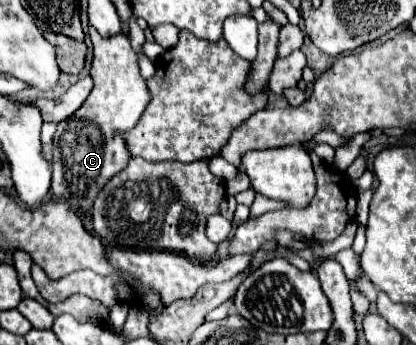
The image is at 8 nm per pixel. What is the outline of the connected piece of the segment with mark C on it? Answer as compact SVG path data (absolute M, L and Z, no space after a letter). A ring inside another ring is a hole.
M90 30L90 38L94 44L90 70L94 88L86 102L70 118L58 124L52 158L52 196L54 200L66 202L78 214L90 214L96 194L110 178L128 166L132 154L122 134L136 126L150 98L128 36L116 34L112 38L102 38L96 30ZM94 126L100 132L94 132Z

